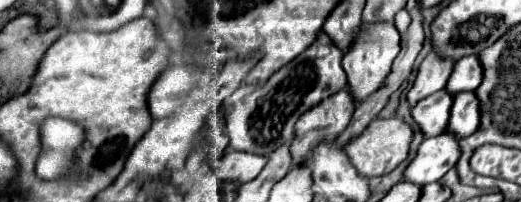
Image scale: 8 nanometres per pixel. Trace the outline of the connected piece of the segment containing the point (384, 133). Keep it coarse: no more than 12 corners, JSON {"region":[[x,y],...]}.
{"region":[[374,119],[346,147],[362,177],[386,175],[408,157],[412,127]]}

